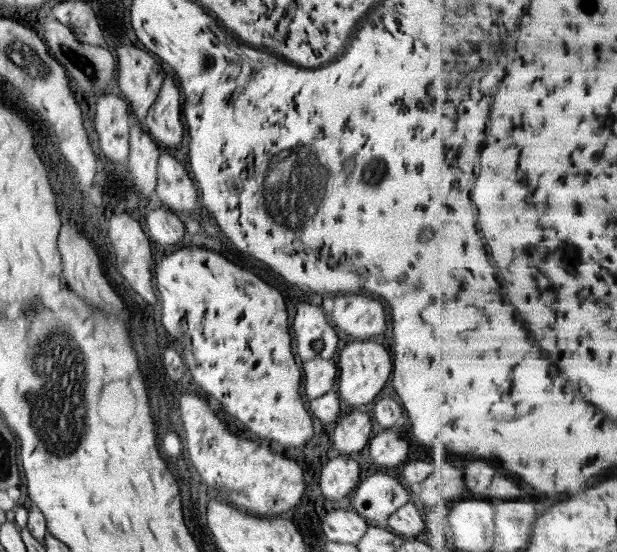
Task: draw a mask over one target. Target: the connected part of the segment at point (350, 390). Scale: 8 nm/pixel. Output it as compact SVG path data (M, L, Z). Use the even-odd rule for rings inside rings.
M356 341L356 343L348 343L344 347L344 353L340 351L337 368L339 369L337 394L340 399L348 401L348 405L373 404L392 375L392 359L390 353L384 349L384 345L370 341Z

